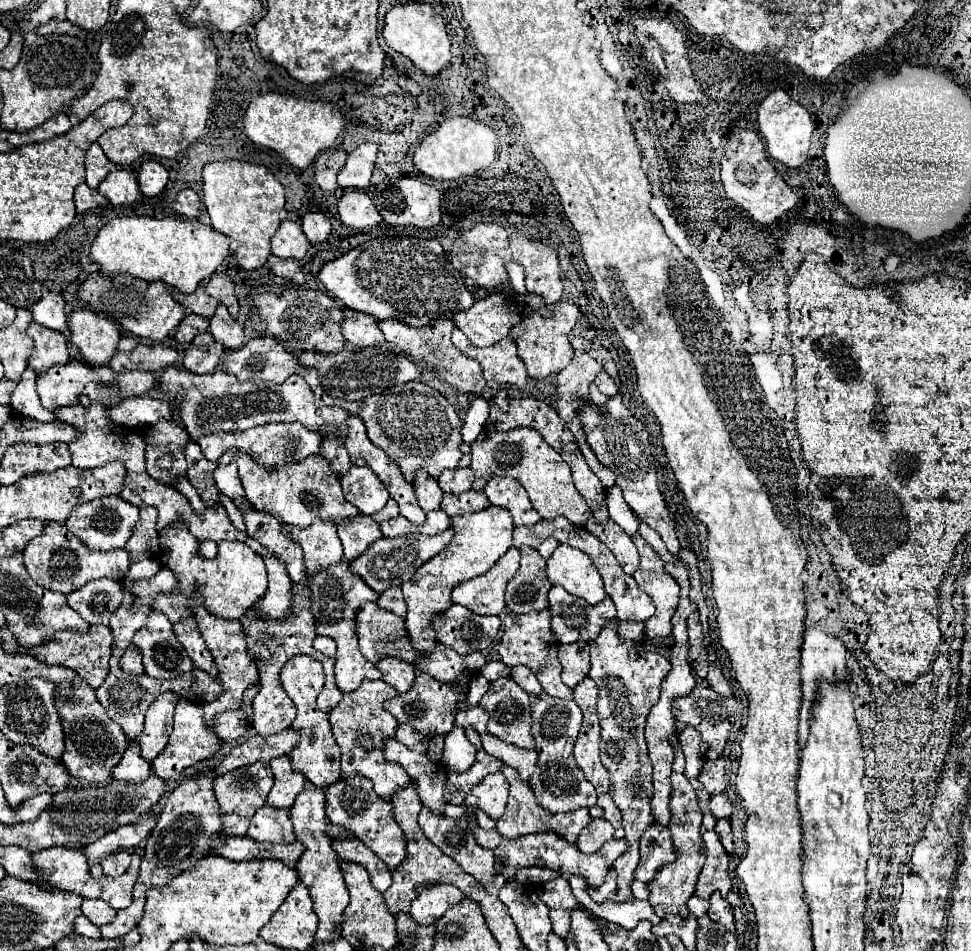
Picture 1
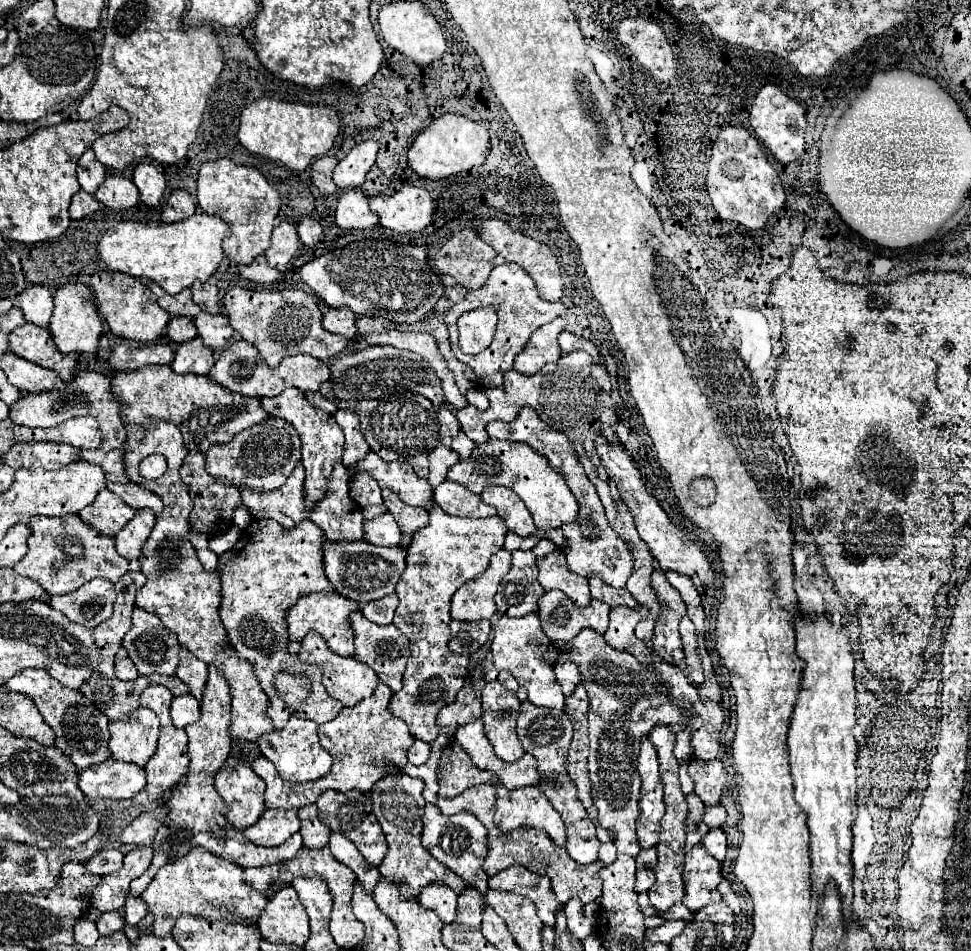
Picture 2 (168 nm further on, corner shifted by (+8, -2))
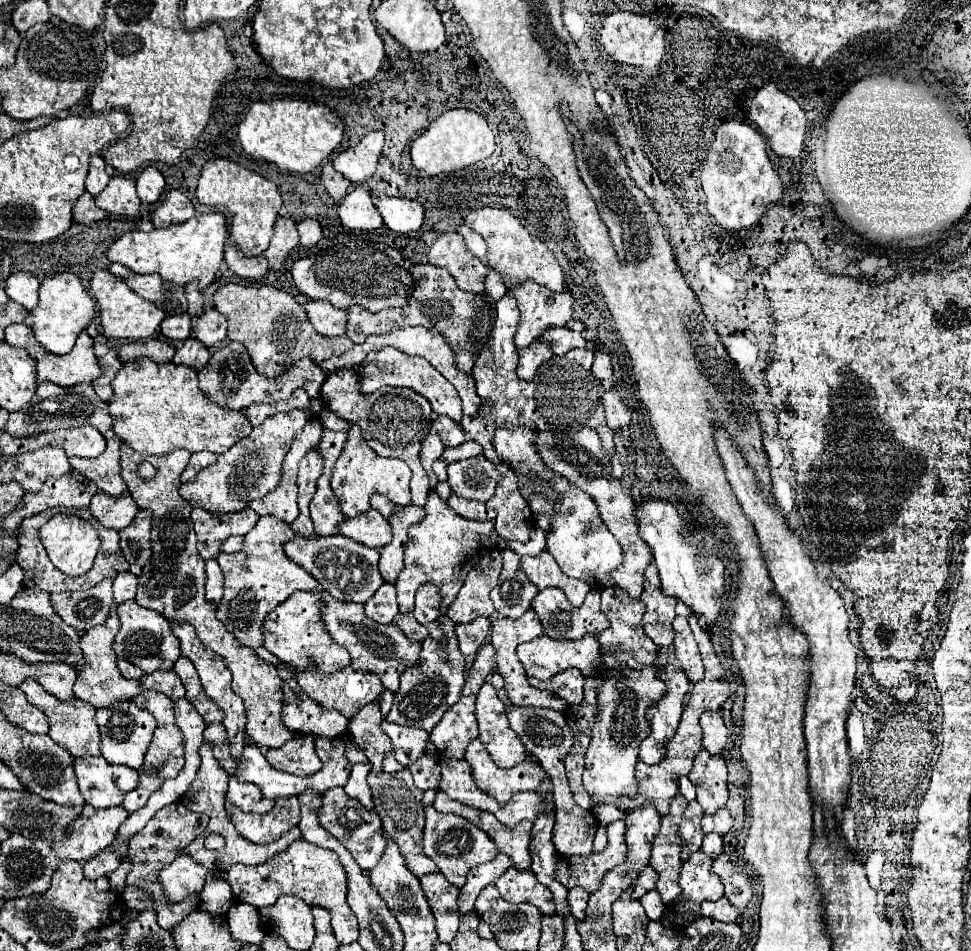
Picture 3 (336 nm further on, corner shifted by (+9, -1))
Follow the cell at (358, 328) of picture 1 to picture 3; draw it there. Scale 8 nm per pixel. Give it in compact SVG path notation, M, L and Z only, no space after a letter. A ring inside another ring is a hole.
M308 301L302 305L308 313L308 319L312 321L314 329L320 335L326 337L340 337L346 333L346 325L348 325L348 317L346 311L336 309L332 303L328 301Z

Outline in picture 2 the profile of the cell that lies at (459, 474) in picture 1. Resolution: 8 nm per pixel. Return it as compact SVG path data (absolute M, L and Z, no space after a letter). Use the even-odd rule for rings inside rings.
M439 442L438 446L429 450L429 484L433 488L437 488L445 476L447 470L457 462L457 454L451 448L445 446L443 442Z

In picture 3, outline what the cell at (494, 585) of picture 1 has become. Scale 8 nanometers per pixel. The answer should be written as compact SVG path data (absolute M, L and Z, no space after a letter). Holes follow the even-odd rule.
M488 553L478 561L478 565L468 573L454 605L448 609L448 617L454 623L470 623L480 615L488 617L494 613L490 591L498 585L500 569L500 553Z

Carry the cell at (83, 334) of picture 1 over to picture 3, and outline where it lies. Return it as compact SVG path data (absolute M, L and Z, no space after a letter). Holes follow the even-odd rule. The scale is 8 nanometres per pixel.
M58 273L54 277L46 277L40 285L40 303L32 311L32 331L46 351L54 355L66 355L72 351L78 335L86 331L86 327L92 323L94 315L96 303L84 289L80 277L74 273Z

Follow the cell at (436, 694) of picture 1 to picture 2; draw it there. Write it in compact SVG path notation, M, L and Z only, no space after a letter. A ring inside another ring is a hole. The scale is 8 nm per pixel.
M435 502L429 510L429 524L417 534L407 548L407 568L401 574L395 592L399 594L399 606L393 624L409 638L411 658L403 674L403 688L393 694L389 712L401 718L411 734L423 742L433 742L439 734L435 718L443 706L449 706L461 690L469 654L455 654L449 650L449 608L451 596L469 578L487 570L489 558L503 548L507 528L499 516L491 518L459 518L445 514Z

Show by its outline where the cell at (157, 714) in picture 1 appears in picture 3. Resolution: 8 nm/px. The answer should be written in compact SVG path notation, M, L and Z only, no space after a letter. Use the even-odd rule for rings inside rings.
M126 701L126 703L110 705L108 709L98 709L96 723L98 723L100 735L102 735L102 757L108 763L140 769L144 755L150 747L154 729L156 729L156 719L148 711L138 709L132 701Z

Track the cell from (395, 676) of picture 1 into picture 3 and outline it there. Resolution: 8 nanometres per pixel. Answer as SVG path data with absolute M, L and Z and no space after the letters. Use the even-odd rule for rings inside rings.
M322 593L322 599L326 601L326 609L324 609L324 625L330 633L330 637L342 645L344 649L350 651L352 657L352 667L360 669L360 671L370 671L374 675L378 675L382 679L382 685L390 691L398 691L398 681L404 669L408 669L410 665L414 665L420 657L420 643L418 641L410 641L408 637L404 637L404 633L400 631L400 627L396 627L394 623L390 625L382 625L372 621L370 617L366 617L364 607L358 603L344 603L344 601L336 601L334 597L330 597L328 593Z

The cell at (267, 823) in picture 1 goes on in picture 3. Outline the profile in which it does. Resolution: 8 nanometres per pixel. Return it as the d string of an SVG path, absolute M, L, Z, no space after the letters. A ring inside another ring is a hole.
M282 797L276 801L272 811L264 815L254 815L254 813L242 813L234 805L228 805L226 801L226 811L238 829L238 833L254 843L272 843L276 841L282 833L290 831L292 827L298 825L300 819L300 805L296 797Z

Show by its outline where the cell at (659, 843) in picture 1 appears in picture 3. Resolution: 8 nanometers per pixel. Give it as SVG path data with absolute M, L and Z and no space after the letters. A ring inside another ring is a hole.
M648 865L648 869L644 869L644 873L640 873L640 875L638 875L632 897L640 899L646 891L650 891L650 889L654 889L654 887L656 887L656 881L658 881L658 873L656 873L656 869L654 869L654 867L650 867L650 865Z

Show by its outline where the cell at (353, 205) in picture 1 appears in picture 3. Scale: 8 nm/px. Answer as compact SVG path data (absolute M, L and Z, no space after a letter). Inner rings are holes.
M354 187L340 203L340 221L346 229L378 229L382 227L382 217L372 205L370 193L364 187Z

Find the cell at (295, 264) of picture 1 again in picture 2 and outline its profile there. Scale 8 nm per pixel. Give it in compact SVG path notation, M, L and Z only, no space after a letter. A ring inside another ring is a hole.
M257 256L253 264L249 264L249 266L239 264L237 268L247 280L253 280L253 282L275 282L281 278L281 274L267 264L265 256Z

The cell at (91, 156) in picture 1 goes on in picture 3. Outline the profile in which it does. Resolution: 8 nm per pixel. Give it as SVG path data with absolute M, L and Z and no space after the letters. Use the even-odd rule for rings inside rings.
M92 155L90 157L90 169L88 169L88 177L86 177L86 191L96 197L106 185L108 185L110 177L106 173L106 163L100 155Z

